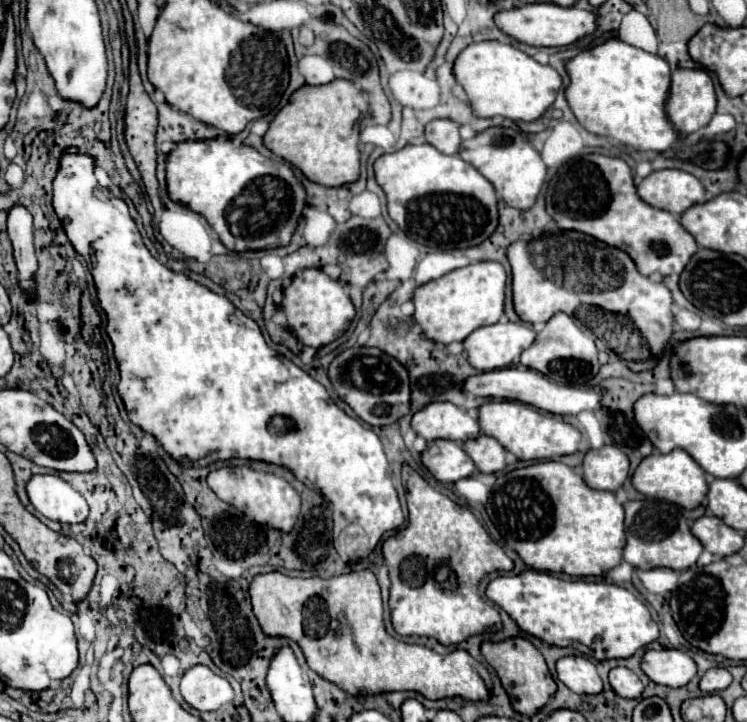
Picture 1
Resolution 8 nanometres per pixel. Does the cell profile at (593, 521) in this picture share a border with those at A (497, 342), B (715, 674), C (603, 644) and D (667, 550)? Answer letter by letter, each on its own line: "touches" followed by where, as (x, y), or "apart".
A: apart
B: apart
C: touches (539, 570)
D: touches (622, 553)

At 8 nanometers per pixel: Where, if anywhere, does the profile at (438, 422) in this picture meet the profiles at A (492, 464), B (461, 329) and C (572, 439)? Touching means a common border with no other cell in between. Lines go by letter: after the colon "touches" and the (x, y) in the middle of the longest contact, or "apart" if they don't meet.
A: touches (471, 439)
B: apart
C: touches (479, 426)

